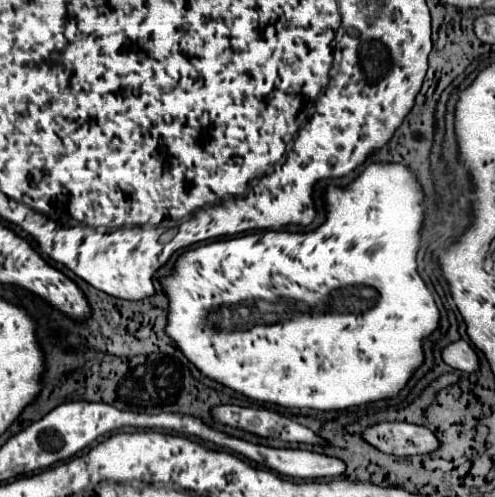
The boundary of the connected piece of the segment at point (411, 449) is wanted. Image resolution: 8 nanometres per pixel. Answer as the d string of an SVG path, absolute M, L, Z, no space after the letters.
M382 421L364 429L360 435L368 445L396 457L422 455L438 447L438 439L426 427L412 423Z

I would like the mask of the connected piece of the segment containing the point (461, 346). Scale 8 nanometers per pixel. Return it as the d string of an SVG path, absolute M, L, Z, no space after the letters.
M462 339L450 343L442 349L442 361L446 365L450 365L452 369L466 371L466 373L474 373L478 369L478 357L476 357L474 349Z

